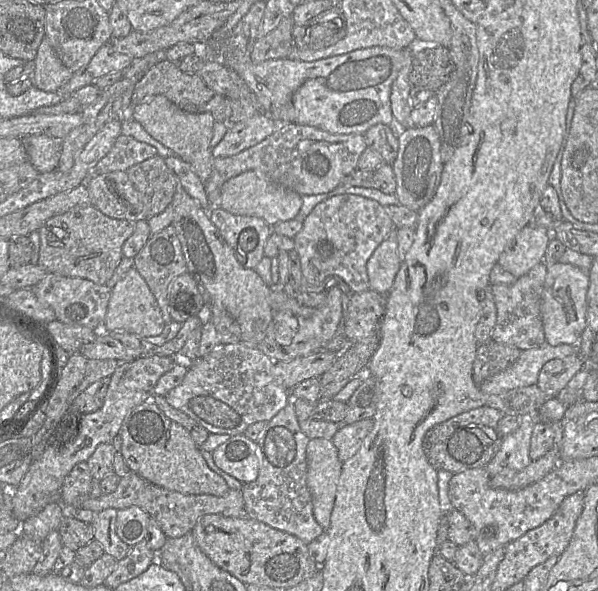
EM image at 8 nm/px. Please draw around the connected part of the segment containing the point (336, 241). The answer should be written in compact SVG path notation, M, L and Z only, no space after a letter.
M355 194L333 196L318 203L303 221L303 227L293 238L301 271L309 285L321 285L327 277L340 277L350 287L351 293L370 289L367 262L375 249L388 237L395 227L384 206L377 201Z

